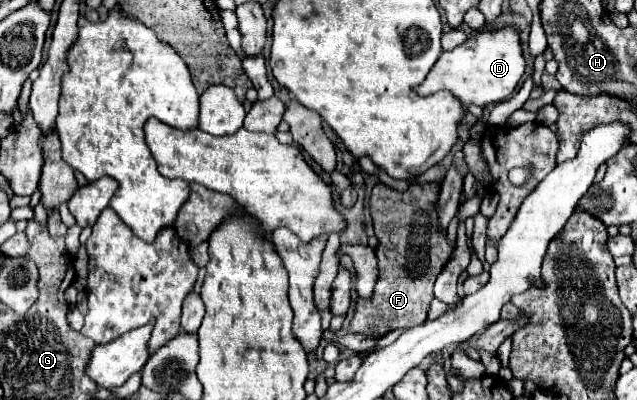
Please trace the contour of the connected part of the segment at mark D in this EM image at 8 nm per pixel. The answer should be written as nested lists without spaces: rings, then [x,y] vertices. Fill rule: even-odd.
[[[513,24],[491,30],[487,28],[487,30],[479,30],[475,38],[467,38],[455,50],[443,52],[437,64],[433,66],[433,70],[429,72],[429,76],[425,78],[425,82],[417,86],[417,94],[427,96],[439,90],[449,90],[463,106],[477,104],[483,108],[487,104],[507,100],[521,82],[525,68],[527,62],[523,58],[519,30]]]

